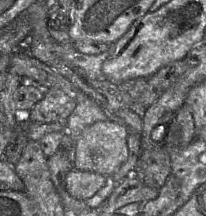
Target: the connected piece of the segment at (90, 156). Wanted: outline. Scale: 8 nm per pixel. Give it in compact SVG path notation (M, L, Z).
M113 121L86 127L76 141L74 168L112 176L128 157L128 129Z

